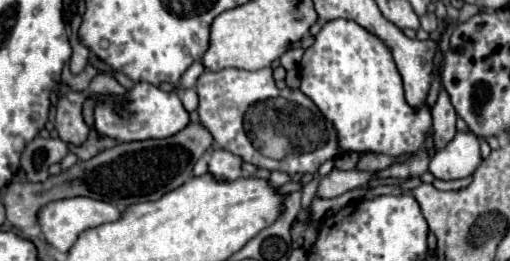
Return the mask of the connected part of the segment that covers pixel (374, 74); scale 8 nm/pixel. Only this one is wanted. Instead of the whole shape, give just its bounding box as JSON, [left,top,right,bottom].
[299,18,431,156]

